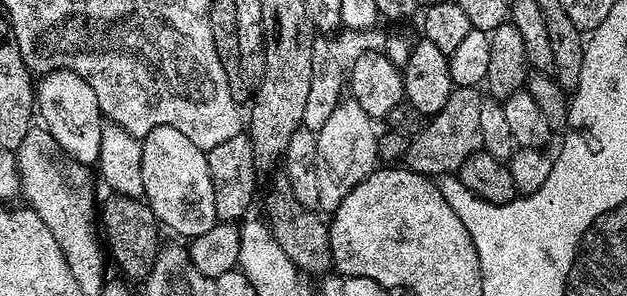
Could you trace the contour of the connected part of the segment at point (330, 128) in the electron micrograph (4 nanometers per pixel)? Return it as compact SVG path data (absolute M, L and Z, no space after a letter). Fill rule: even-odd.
M344 98L332 110L332 118L324 122L318 131L316 142L316 175L318 189L320 189L320 202L318 208L323 213L332 214L352 194L352 190L368 174L372 174L379 167L378 137L379 129L374 129L376 120L364 112L359 102L351 98Z

